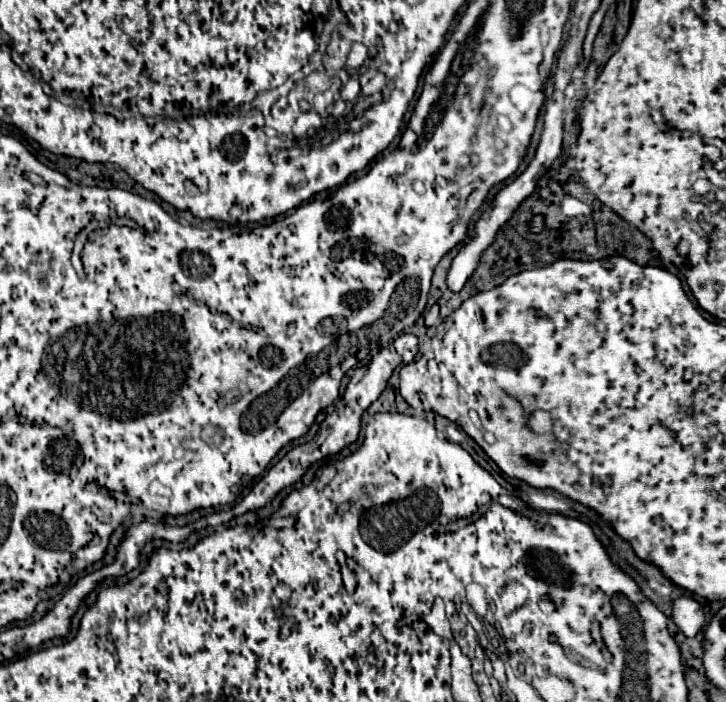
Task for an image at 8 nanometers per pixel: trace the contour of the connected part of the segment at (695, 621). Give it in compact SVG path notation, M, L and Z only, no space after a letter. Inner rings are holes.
M682 595L682 597L678 597L674 601L672 619L674 619L674 623L680 627L680 631L686 637L694 637L702 629L702 625L704 625L702 605L696 599Z

